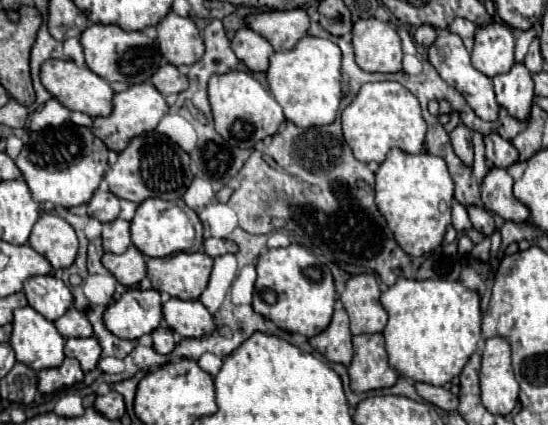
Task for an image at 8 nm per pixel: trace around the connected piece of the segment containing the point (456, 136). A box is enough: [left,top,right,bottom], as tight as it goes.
[451,124,473,166]

